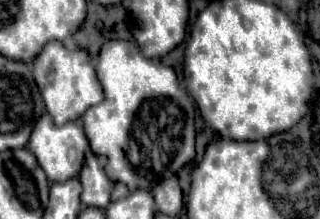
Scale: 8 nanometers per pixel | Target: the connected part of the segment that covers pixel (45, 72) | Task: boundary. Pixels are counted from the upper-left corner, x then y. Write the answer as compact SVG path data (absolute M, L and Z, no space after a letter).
M54 41L40 51L38 59L34 59L32 65L34 65L34 81L42 91L44 105L52 115L54 123L76 121L78 117L84 115L86 107L92 107L94 103L100 103L104 99L102 87L94 75L90 53L86 49L70 49L62 41Z

